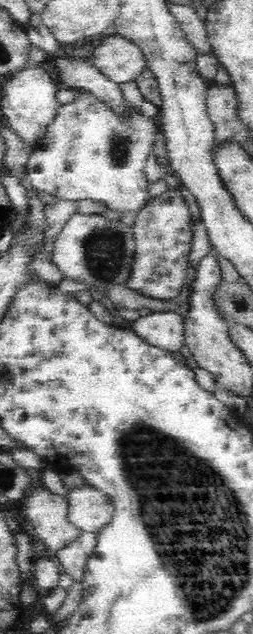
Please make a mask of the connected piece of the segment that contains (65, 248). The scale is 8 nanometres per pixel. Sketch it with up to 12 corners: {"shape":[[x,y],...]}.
{"shape":[[75,214],[51,260],[65,278],[94,288],[128,286],[132,229]]}

